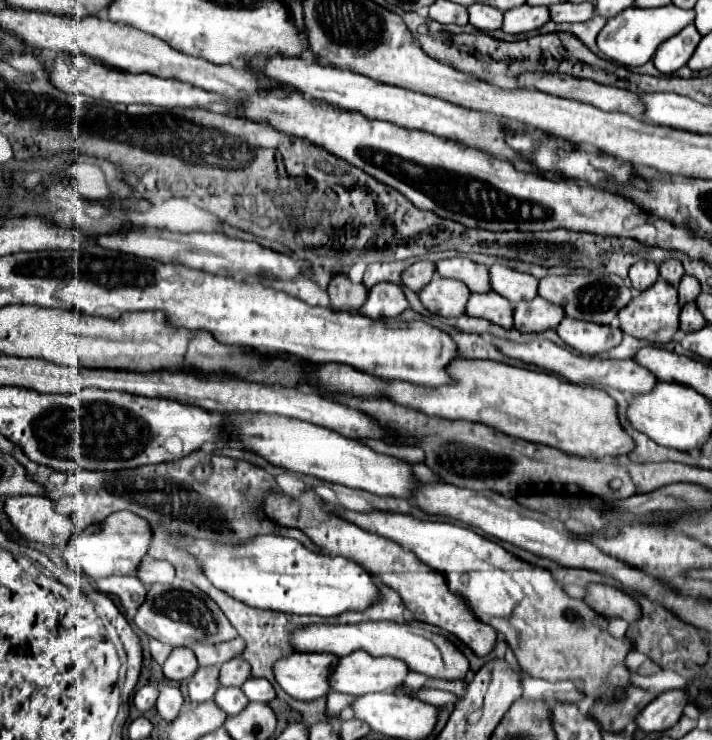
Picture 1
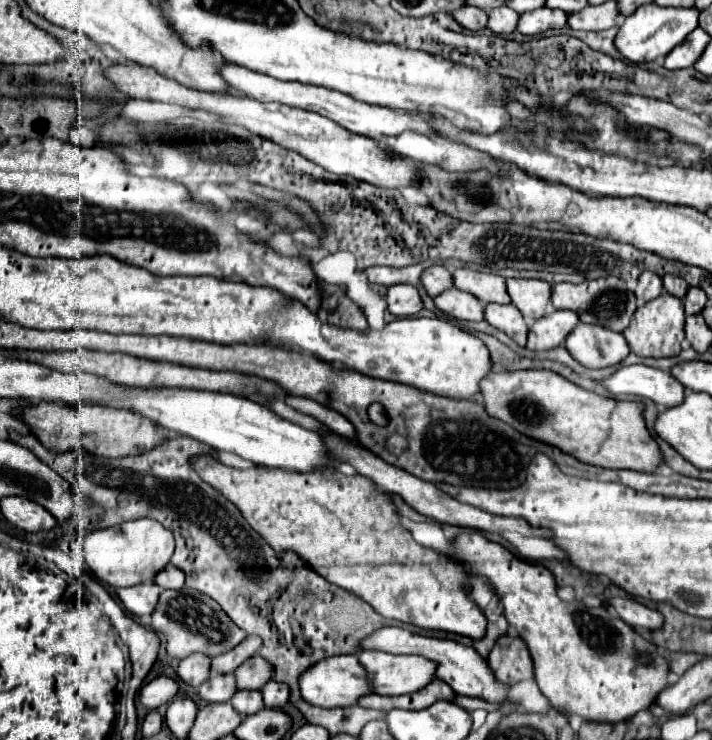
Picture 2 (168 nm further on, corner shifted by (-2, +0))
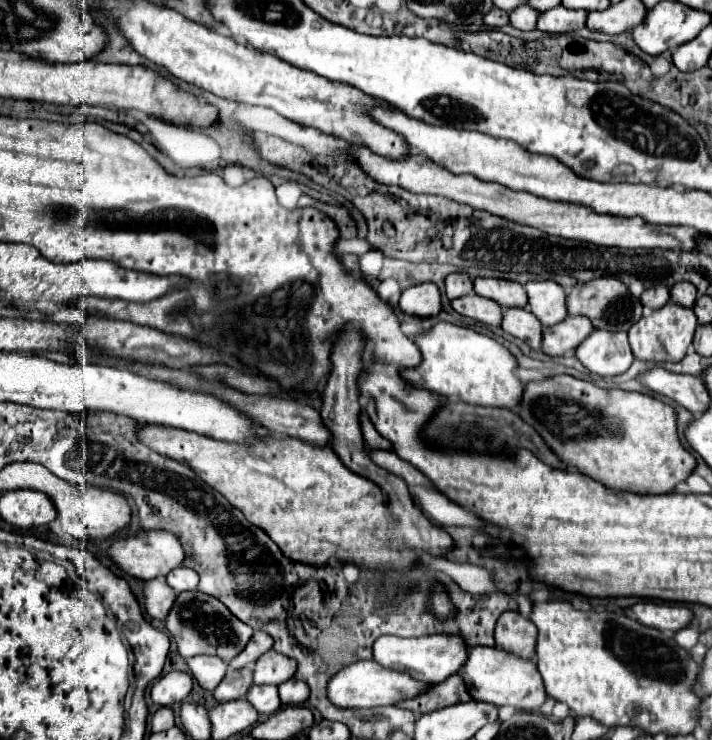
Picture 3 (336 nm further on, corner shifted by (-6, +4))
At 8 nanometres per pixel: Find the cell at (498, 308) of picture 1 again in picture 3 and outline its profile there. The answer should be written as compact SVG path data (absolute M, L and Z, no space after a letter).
M508 307L504 309L504 317L502 317L502 325L500 325L506 333L522 339L524 343L528 343L532 349L540 349L540 341L542 341L542 323L538 323L538 319L534 319L534 315L524 309L524 307Z

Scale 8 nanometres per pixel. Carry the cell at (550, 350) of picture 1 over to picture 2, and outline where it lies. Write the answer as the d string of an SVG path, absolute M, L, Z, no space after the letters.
M646 365L616 369L616 373L604 381L604 387L612 395L636 395L652 399L664 409L676 407L686 395L686 387L682 387L682 383L678 383L668 371Z

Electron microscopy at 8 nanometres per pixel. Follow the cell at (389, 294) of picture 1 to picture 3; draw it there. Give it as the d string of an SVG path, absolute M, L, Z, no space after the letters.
M434 283L412 285L402 291L398 305L406 315L434 317L440 313L440 291Z

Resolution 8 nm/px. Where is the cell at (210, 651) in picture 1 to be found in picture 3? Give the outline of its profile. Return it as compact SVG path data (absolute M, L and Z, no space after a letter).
M254 631L252 639L248 641L248 645L244 647L242 653L238 653L232 661L230 661L230 667L232 669L242 669L246 665L252 665L262 653L266 653L268 649L272 649L272 639L270 635L266 635L264 631Z

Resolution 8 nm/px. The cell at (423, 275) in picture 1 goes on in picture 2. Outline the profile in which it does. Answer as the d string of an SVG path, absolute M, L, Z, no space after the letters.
M432 265L422 273L422 285L426 287L430 297L438 297L442 291L454 285L454 279L450 269L446 269L444 265Z

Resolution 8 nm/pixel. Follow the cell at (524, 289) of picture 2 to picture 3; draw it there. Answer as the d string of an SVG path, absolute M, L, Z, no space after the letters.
M540 279L540 281L528 281L524 283L524 289L528 293L528 307L538 317L538 321L544 327L550 327L558 321L562 321L566 311L566 293L562 285L558 285L552 279Z

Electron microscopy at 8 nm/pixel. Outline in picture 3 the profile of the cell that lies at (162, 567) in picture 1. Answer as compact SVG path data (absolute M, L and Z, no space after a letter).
M176 567L166 575L166 583L178 593L178 591L192 591L198 585L198 573L188 567Z

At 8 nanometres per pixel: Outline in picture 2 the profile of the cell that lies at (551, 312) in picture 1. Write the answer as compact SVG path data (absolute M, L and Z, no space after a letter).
M552 311L544 319L538 319L530 325L528 349L548 351L566 341L566 335L578 325L578 315L574 311Z

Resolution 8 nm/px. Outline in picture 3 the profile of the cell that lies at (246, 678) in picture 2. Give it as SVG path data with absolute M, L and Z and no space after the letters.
M274 649L266 651L254 667L254 683L256 685L278 685L286 679L294 677L294 659L276 653Z

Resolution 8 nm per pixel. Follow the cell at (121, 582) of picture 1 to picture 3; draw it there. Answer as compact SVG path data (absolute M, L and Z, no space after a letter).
M160 579L146 581L146 585L144 585L144 607L152 619L162 621L166 617L166 611L170 611L174 599L176 599L174 589L170 585L166 585L164 581L160 581Z

